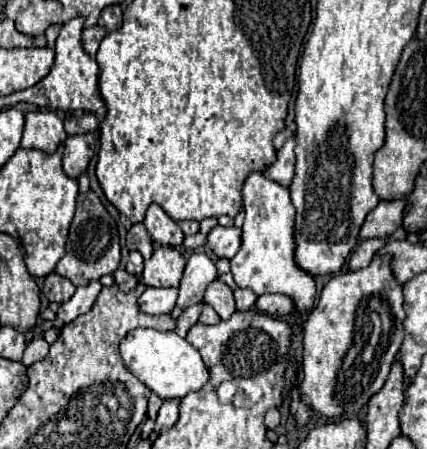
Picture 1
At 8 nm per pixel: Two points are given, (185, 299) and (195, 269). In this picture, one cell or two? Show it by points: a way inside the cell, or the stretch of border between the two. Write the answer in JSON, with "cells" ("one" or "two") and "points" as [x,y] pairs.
{"cells":"one","points":[[195,286]]}

